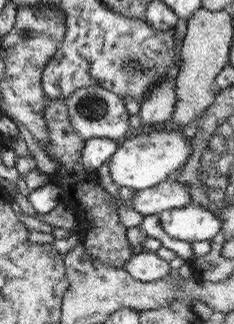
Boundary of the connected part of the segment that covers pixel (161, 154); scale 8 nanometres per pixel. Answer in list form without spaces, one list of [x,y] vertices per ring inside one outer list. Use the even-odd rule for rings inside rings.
[[[148,126],[143,133],[122,139],[120,142],[121,145],[108,159],[110,179],[118,187],[133,190],[152,187],[178,173],[192,148],[191,140],[182,136],[180,130],[158,130],[153,126]]]

